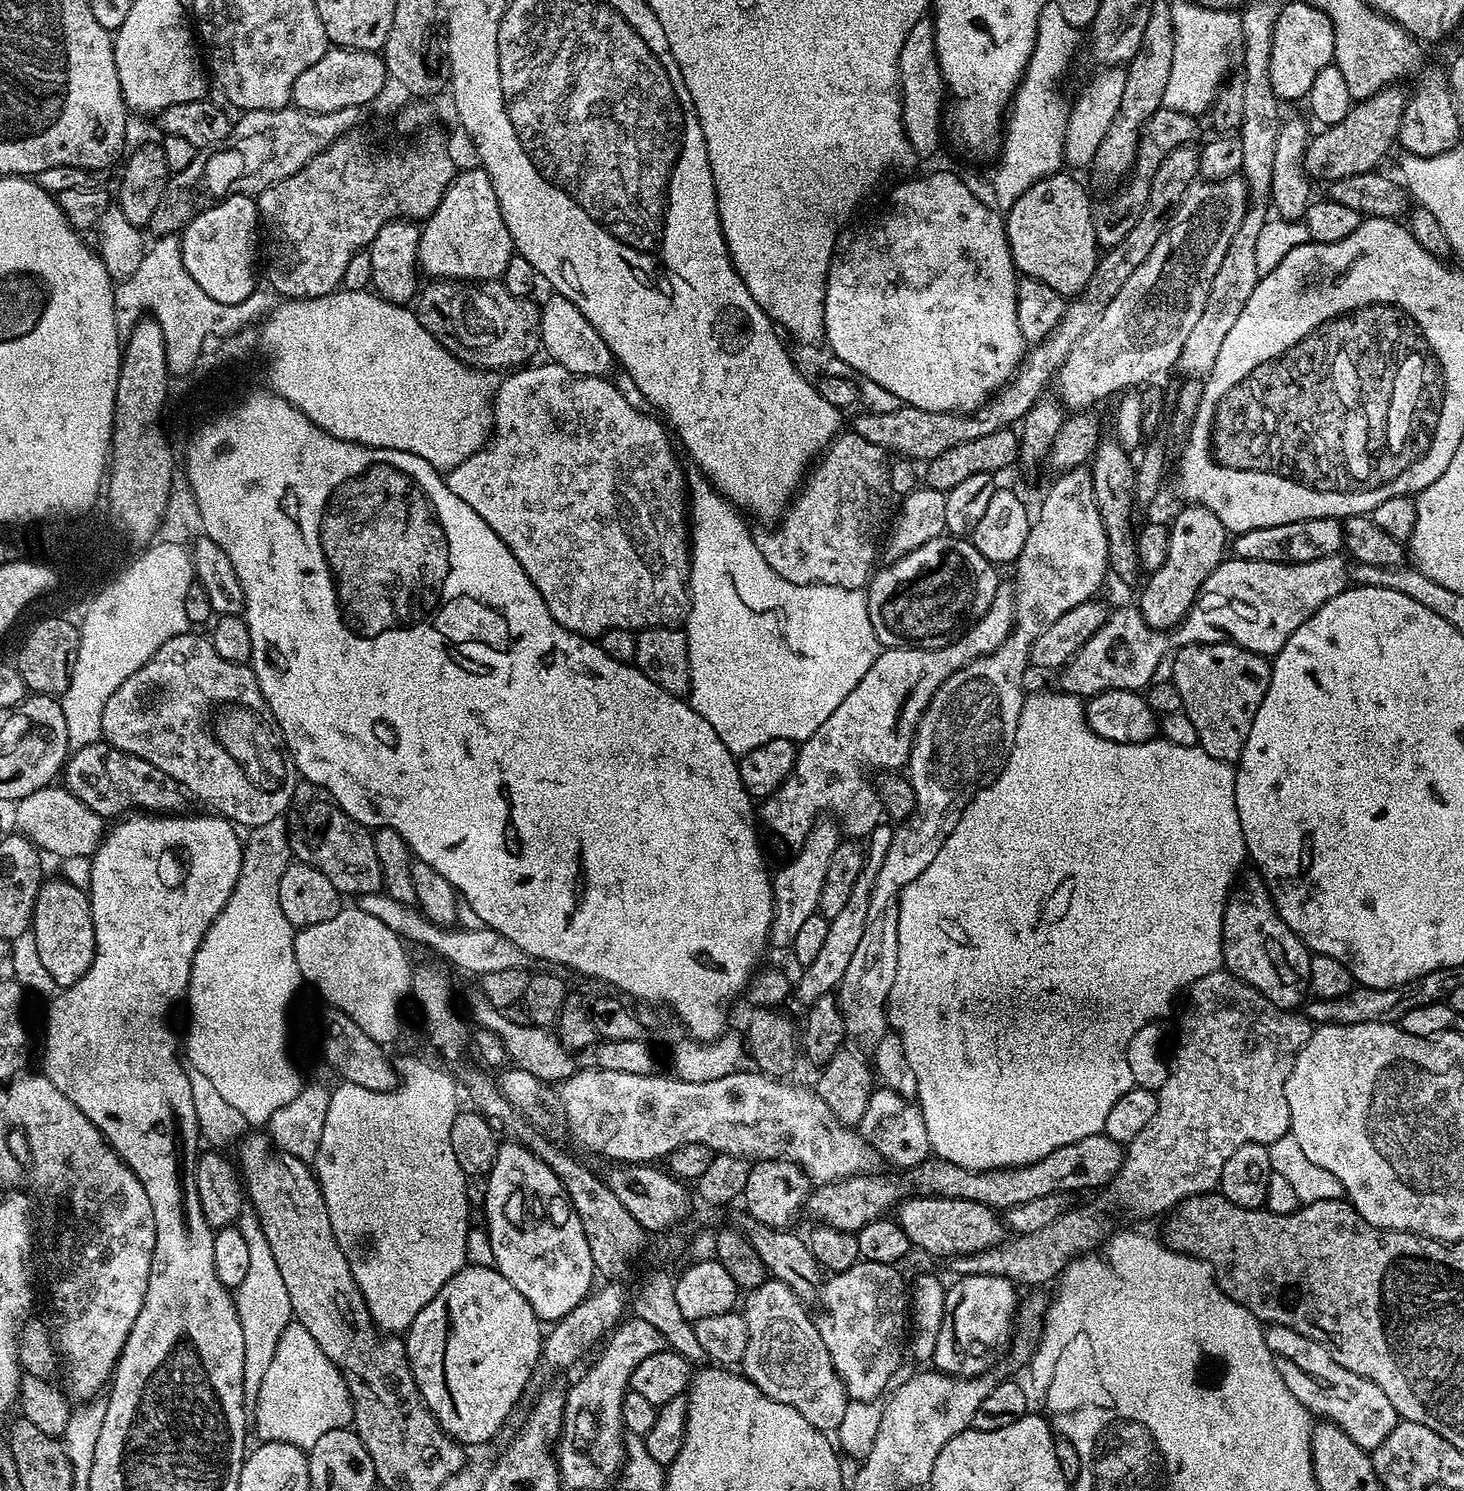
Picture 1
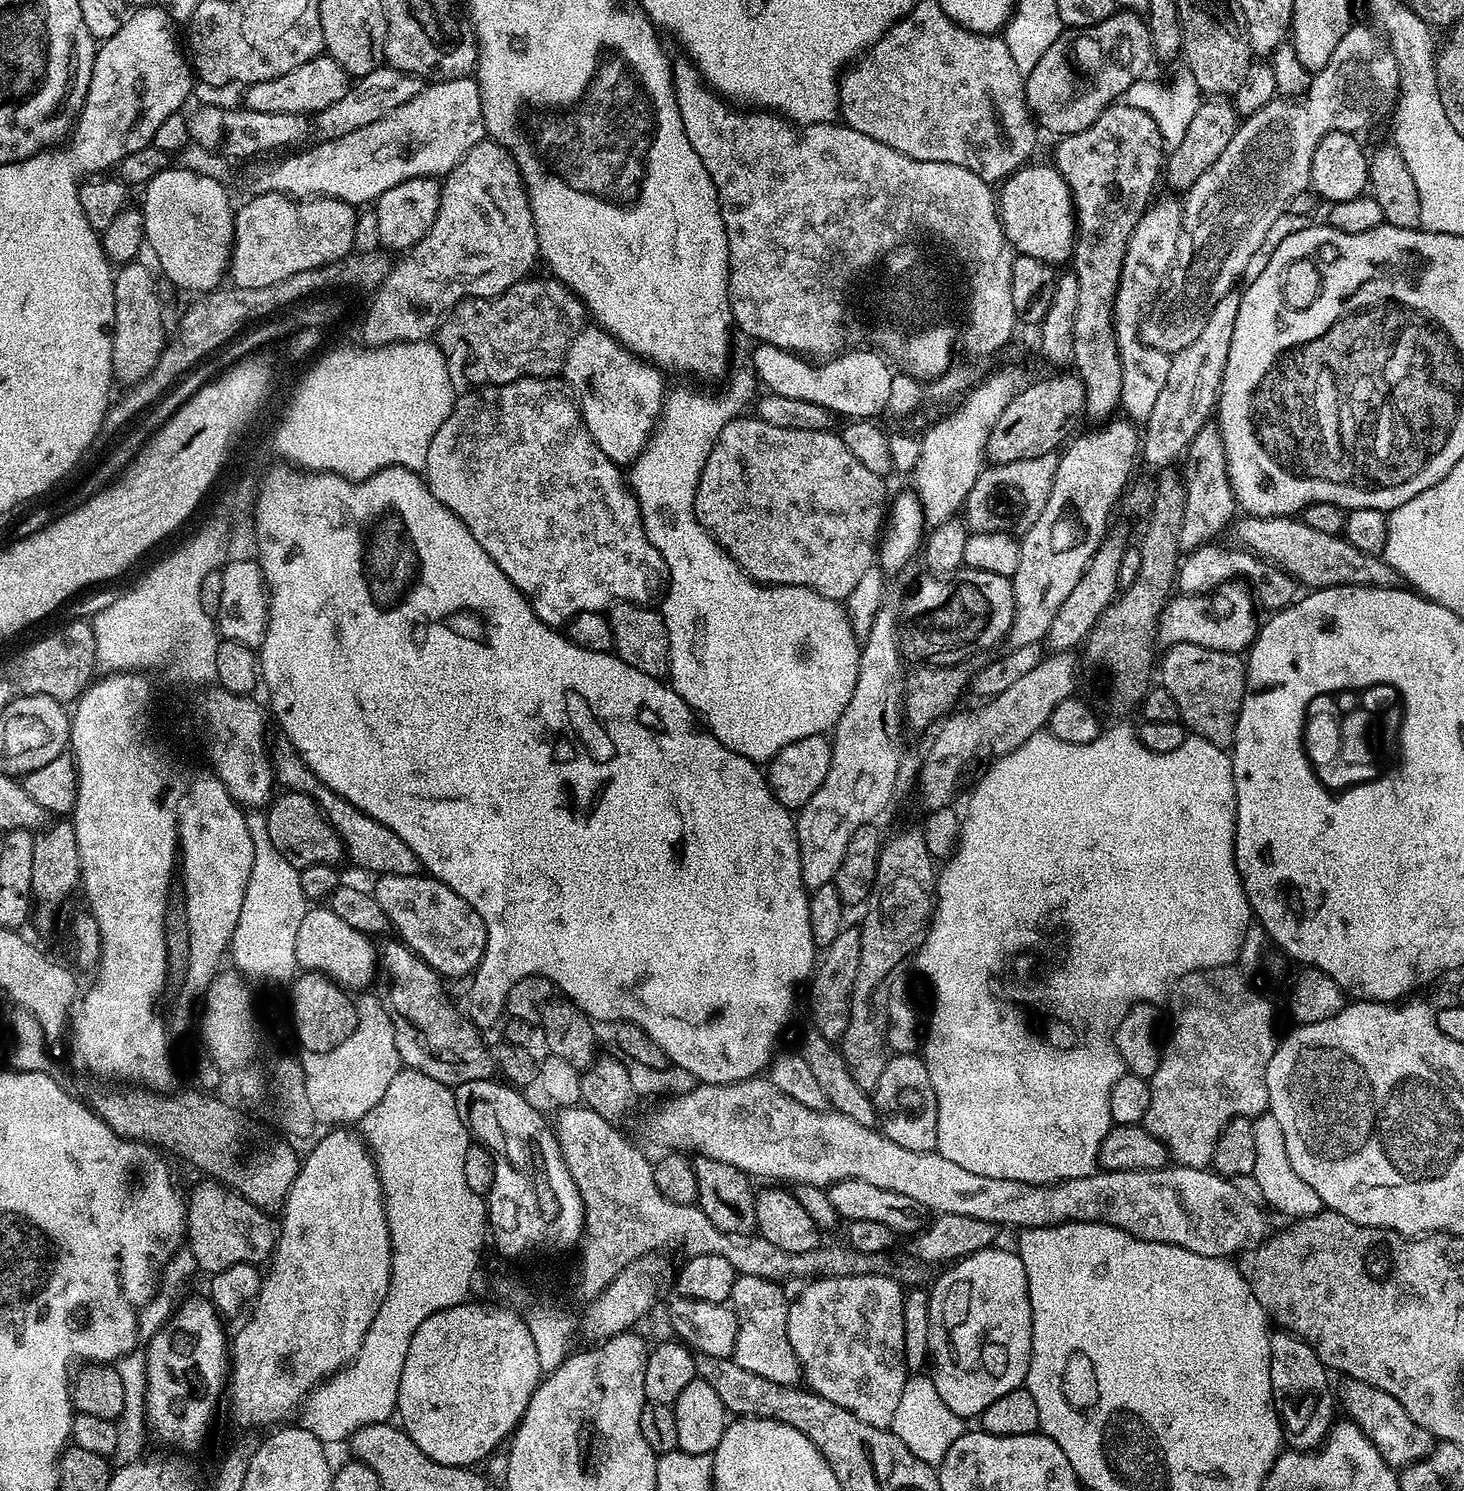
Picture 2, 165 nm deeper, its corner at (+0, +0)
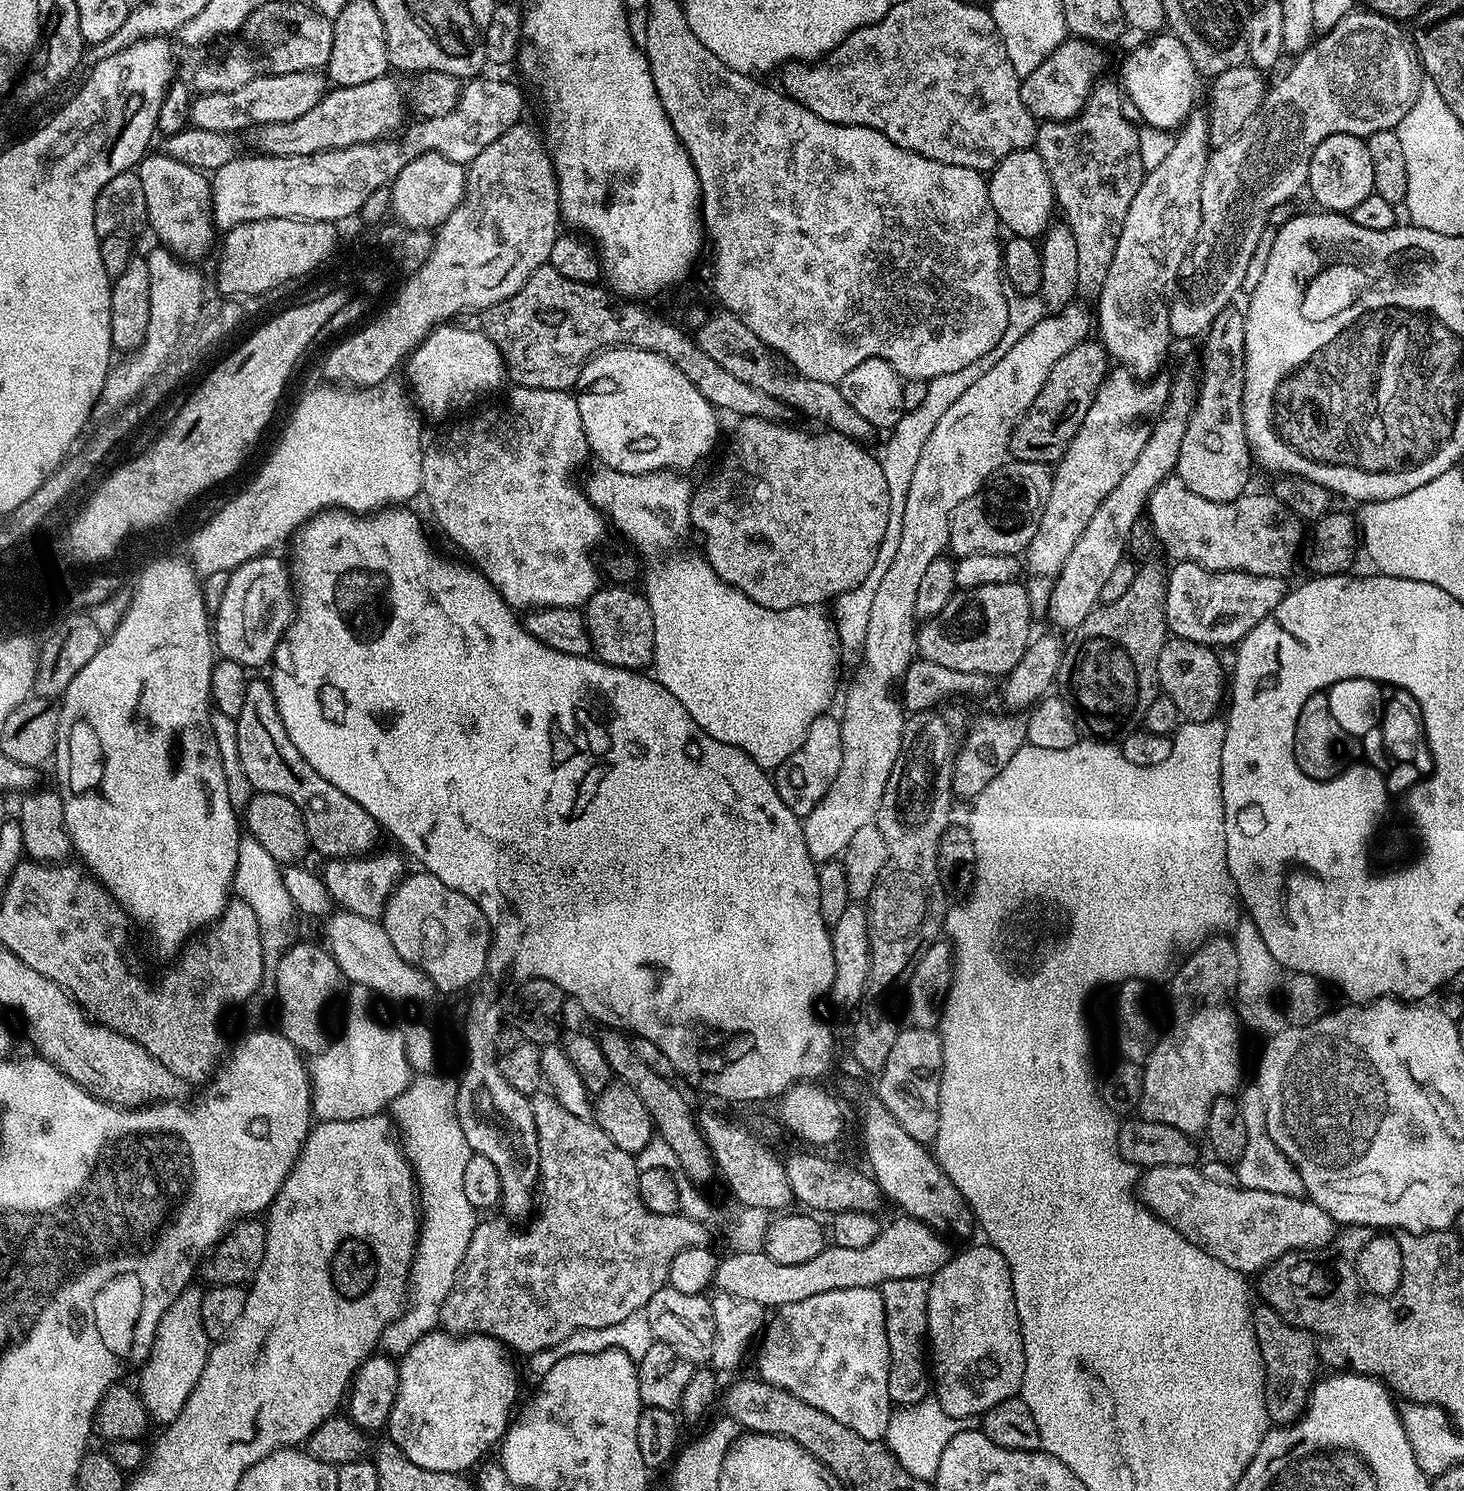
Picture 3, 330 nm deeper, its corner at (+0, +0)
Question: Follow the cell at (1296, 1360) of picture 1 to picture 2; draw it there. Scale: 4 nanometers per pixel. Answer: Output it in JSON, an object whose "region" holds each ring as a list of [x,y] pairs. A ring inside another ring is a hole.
{"region":[[[1348,1378],[1343,1383],[1340,1400],[1348,1411],[1345,1412],[1347,1419],[1362,1429],[1366,1438],[1378,1450],[1378,1454],[1382,1454],[1382,1458],[1392,1465],[1393,1469],[1400,1470],[1414,1464],[1432,1451],[1434,1437],[1425,1428],[1418,1426],[1418,1422],[1414,1422],[1414,1418],[1410,1418],[1410,1414],[1402,1410],[1402,1406],[1394,1397],[1361,1380]]]}

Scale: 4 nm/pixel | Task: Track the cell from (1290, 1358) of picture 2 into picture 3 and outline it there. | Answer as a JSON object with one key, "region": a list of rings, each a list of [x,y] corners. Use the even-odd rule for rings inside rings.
{"region":[[[1257,1307],[1252,1321],[1256,1341],[1264,1359],[1264,1393],[1268,1419],[1273,1425],[1283,1426],[1293,1419],[1292,1396],[1303,1397],[1317,1383],[1318,1344],[1312,1333],[1304,1331],[1303,1328],[1295,1328],[1270,1307]]]}

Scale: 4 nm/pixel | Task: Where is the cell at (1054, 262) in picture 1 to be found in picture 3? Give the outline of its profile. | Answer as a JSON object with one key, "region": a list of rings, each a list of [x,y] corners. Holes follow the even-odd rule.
{"region":[[[1035,147],[1023,148],[1006,154],[987,177],[990,202],[996,211],[996,218],[1012,236],[1029,238],[1043,237],[1050,227],[1048,219],[1054,209],[1054,197],[1050,174]]]}

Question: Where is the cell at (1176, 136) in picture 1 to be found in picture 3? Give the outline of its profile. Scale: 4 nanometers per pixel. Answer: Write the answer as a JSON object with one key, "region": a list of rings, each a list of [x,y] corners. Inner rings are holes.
{"region":[[[1102,78],[1093,85],[1080,116],[1070,120],[1045,121],[1036,130],[1034,147],[1050,174],[1053,197],[1068,216],[1066,222],[1077,244],[1088,244],[1088,240],[1092,240],[1092,244],[1117,244],[1130,203],[1146,175],[1140,150],[1140,136],[1121,111],[1120,86],[1115,79],[1112,80]]]}

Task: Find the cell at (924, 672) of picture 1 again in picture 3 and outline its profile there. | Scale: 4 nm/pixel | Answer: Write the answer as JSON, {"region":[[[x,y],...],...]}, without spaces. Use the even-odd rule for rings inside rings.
{"region":[[[1116,366],[1105,376],[1098,394],[1094,394],[1090,410],[1086,410],[1086,418],[1082,418],[1082,426],[1078,426],[1078,434],[1074,434],[1070,446],[1055,465],[1048,501],[1040,515],[1034,538],[1026,549],[1026,572],[1032,575],[1026,580],[1026,587],[1033,613],[1047,613],[1052,587],[1066,558],[1070,558],[1070,550],[1074,550],[1074,542],[1078,542],[1082,530],[1086,530],[1086,522],[1094,518],[1094,510],[1098,510],[1098,506],[1108,497],[1110,490],[1114,490],[1118,482],[1122,482],[1126,470],[1130,470],[1134,462],[1138,462],[1138,456],[1146,446],[1144,432],[1128,432],[1128,424],[1124,424],[1124,416],[1128,416],[1128,371],[1127,367]]]}

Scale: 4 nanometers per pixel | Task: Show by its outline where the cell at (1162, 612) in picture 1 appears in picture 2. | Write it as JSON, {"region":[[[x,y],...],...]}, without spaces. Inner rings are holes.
{"region":[[[1209,422],[1192,439],[1186,455],[1183,457],[1182,475],[1186,486],[1186,510],[1182,518],[1182,538],[1180,547],[1191,550],[1215,541],[1216,535],[1224,527],[1233,523],[1238,512],[1236,495],[1228,477],[1226,450],[1222,442],[1222,434],[1215,423]]]}

